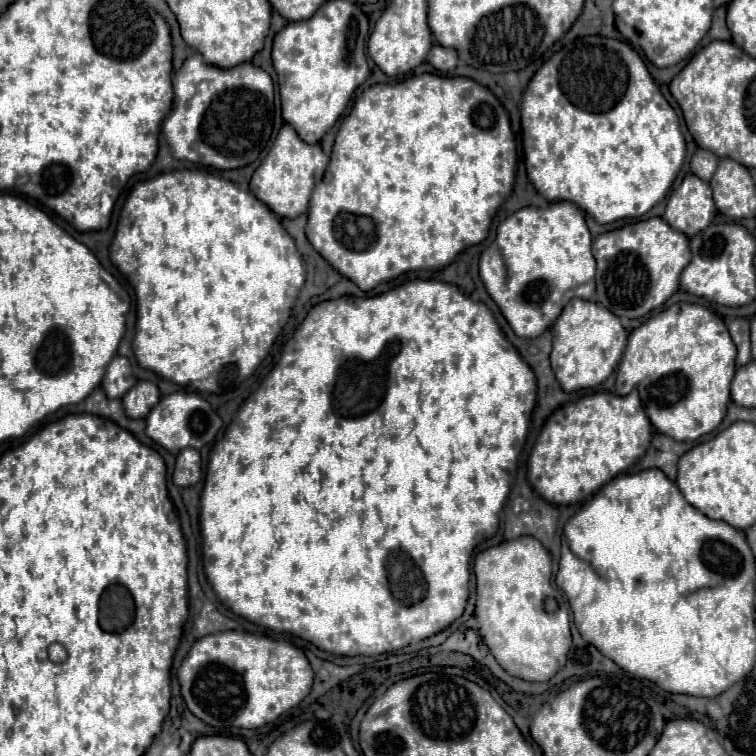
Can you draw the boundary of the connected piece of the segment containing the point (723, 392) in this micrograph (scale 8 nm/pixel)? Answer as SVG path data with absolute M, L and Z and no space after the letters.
M676 303L662 313L652 315L644 325L630 333L628 347L615 373L615 393L628 395L632 389L638 389L642 405L660 433L676 441L696 441L712 433L726 415L730 403L730 381L736 371L734 359L736 345L716 313L698 303Z

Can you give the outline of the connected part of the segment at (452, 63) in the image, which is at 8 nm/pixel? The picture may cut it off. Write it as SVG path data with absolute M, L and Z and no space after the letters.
M434 45L428 53L428 63L440 73L448 73L456 67L458 53L454 49L444 49L442 45Z

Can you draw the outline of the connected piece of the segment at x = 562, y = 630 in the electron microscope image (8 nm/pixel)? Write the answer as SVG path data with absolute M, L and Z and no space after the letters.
M520 537L514 541L504 541L496 547L482 551L474 561L476 573L476 611L474 617L478 621L480 637L488 645L490 653L496 657L502 669L506 669L512 677L520 677L524 681L550 681L566 663L568 649L572 645L570 637L570 619L566 607L566 595L550 585L552 577L552 561L548 551L534 537Z

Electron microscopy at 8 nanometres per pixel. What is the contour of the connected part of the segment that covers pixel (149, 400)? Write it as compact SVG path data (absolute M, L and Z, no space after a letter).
M138 381L122 399L130 419L144 419L160 401L160 391L152 381Z

